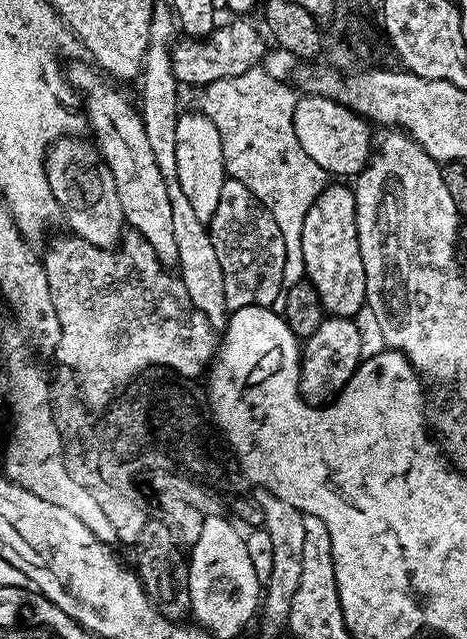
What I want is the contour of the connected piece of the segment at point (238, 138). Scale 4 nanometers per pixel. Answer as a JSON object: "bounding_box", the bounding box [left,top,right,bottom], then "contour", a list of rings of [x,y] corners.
{"bounding_box":[199,65,330,288],"contour":[[[257,65],[246,73],[238,73],[238,77],[226,77],[222,81],[214,81],[199,92],[199,110],[210,121],[214,121],[214,129],[218,129],[218,137],[222,137],[222,157],[227,178],[242,181],[250,193],[278,221],[278,229],[282,229],[282,242],[286,244],[286,265],[282,269],[282,285],[288,288],[288,279],[292,285],[298,285],[305,278],[302,261],[302,221],[306,221],[306,213],[310,213],[310,205],[329,186],[330,176],[322,169],[322,165],[314,165],[310,157],[306,157],[306,149],[298,145],[298,137],[294,133],[294,109],[298,98],[297,92],[283,78],[263,71]]]}

